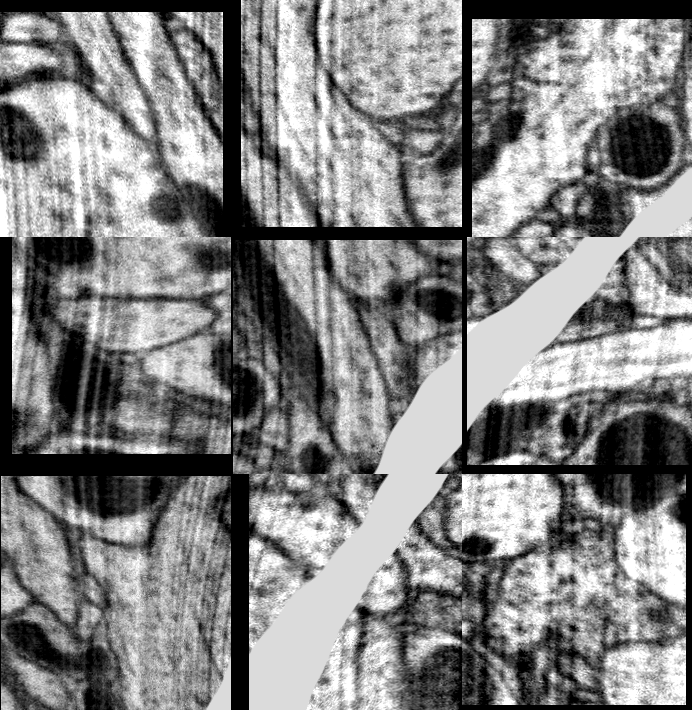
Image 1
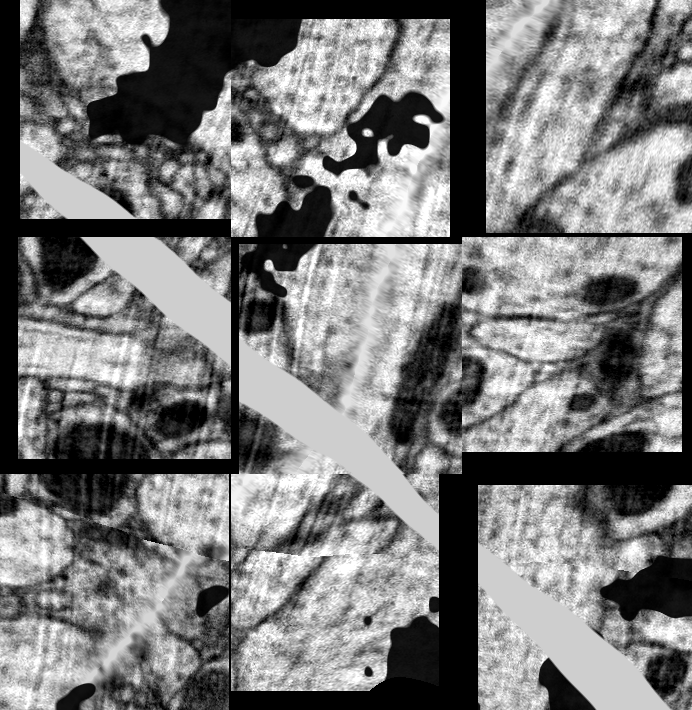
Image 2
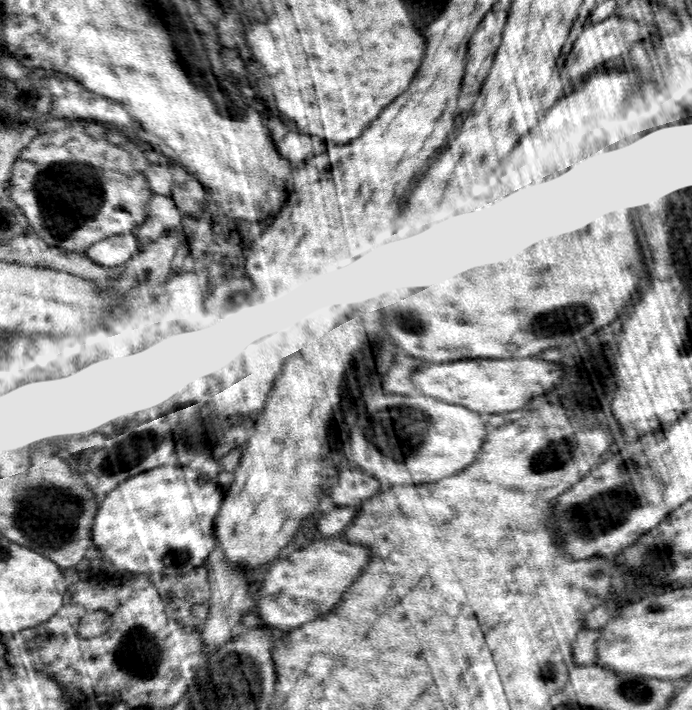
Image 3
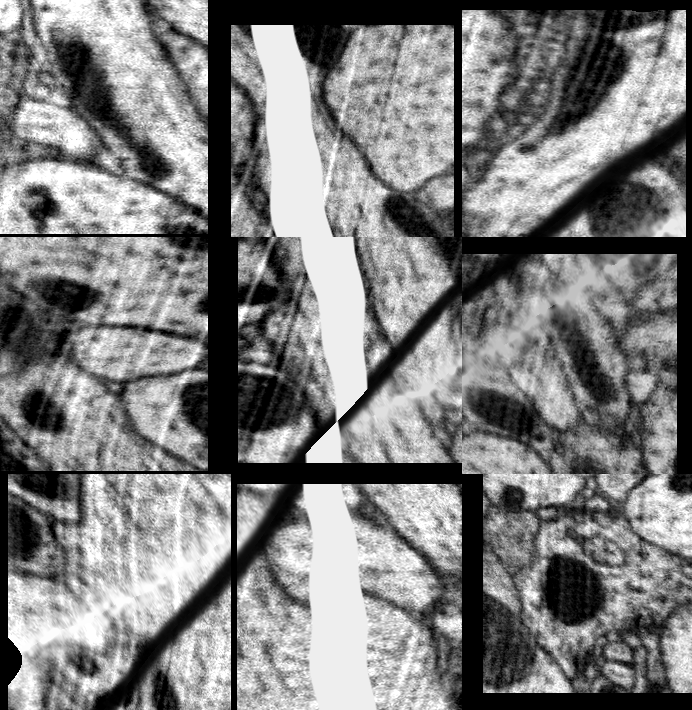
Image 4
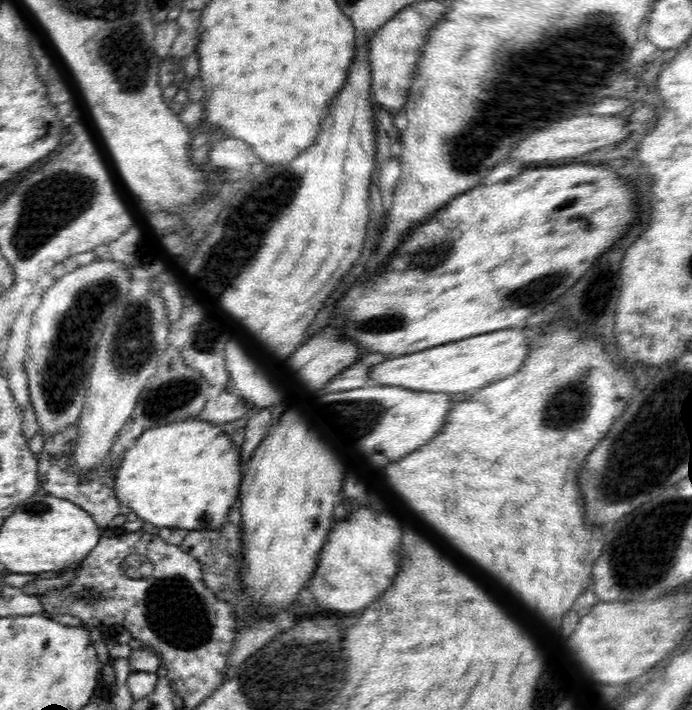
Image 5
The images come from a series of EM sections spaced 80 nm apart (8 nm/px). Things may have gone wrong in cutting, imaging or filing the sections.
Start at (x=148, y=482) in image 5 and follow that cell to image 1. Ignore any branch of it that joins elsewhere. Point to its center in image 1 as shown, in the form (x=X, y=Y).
(x=491, y=511)

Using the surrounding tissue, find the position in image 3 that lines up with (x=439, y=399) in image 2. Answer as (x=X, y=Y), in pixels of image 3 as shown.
(x=372, y=416)

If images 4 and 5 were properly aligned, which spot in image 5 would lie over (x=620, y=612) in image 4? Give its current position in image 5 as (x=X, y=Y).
(x=135, y=627)

